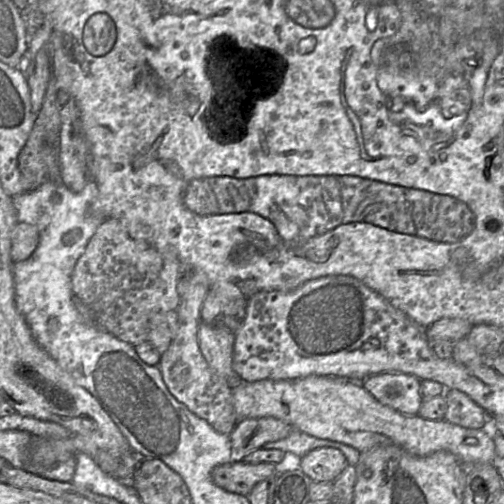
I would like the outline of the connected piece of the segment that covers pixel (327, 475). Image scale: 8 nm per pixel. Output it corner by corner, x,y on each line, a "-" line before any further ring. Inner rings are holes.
332,447
316,448
300,458
300,467
313,482
334,482
348,465
341,451

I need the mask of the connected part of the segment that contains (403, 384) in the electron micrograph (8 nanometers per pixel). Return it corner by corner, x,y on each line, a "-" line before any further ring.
385,372
363,381
363,387
381,404
404,415
418,415
421,404
421,380
399,373

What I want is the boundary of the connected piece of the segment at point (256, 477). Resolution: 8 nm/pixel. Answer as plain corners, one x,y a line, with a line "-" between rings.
240,459
216,466
211,473
213,482
225,491
247,496
260,481
277,475
275,464
248,464

